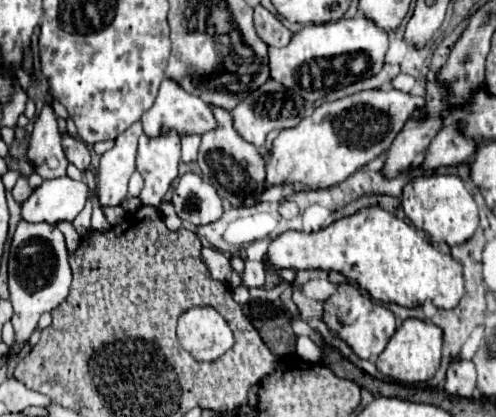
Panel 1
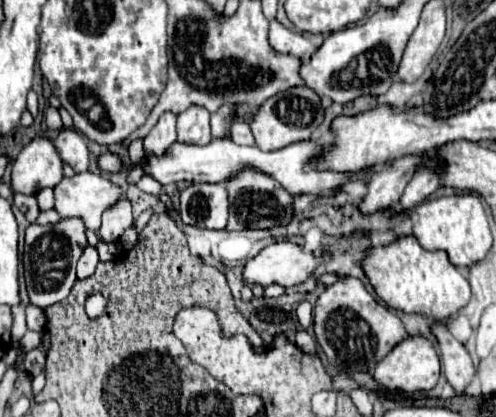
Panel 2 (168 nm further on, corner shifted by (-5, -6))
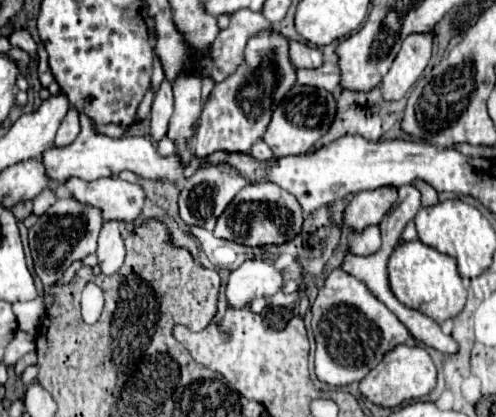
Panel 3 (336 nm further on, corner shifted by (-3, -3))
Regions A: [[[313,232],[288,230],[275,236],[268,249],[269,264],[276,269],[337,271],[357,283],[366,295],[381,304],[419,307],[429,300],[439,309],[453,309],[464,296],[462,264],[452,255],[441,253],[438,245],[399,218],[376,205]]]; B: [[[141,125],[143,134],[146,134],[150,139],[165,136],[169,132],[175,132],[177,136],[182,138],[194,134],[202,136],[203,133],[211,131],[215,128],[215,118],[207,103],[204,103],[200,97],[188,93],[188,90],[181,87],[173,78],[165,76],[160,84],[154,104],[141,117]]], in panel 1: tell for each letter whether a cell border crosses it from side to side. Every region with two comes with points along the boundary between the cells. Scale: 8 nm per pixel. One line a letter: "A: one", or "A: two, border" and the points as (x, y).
A: one
B: one

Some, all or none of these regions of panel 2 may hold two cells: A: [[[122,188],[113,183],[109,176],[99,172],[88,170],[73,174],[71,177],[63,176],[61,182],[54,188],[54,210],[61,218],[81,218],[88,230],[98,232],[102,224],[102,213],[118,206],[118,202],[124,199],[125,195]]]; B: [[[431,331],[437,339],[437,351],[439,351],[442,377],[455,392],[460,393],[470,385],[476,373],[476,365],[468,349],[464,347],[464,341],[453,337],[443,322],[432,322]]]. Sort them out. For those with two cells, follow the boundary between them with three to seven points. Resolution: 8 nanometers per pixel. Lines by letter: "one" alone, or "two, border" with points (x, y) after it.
A: one
B: one

